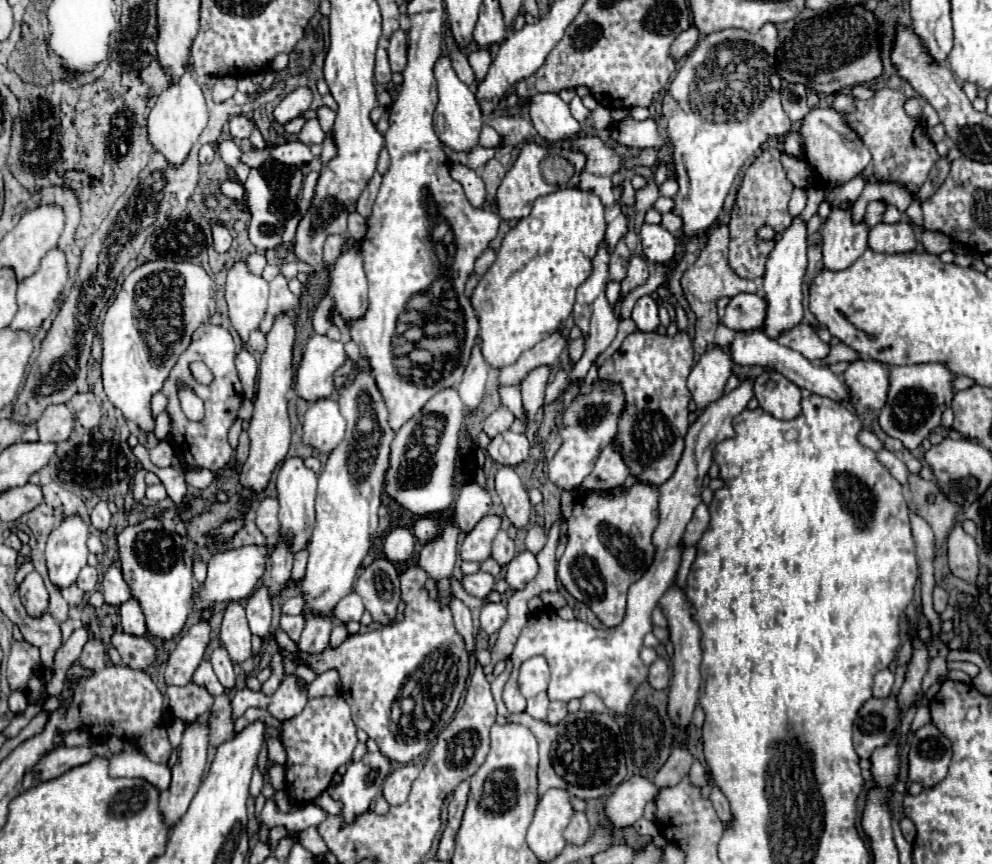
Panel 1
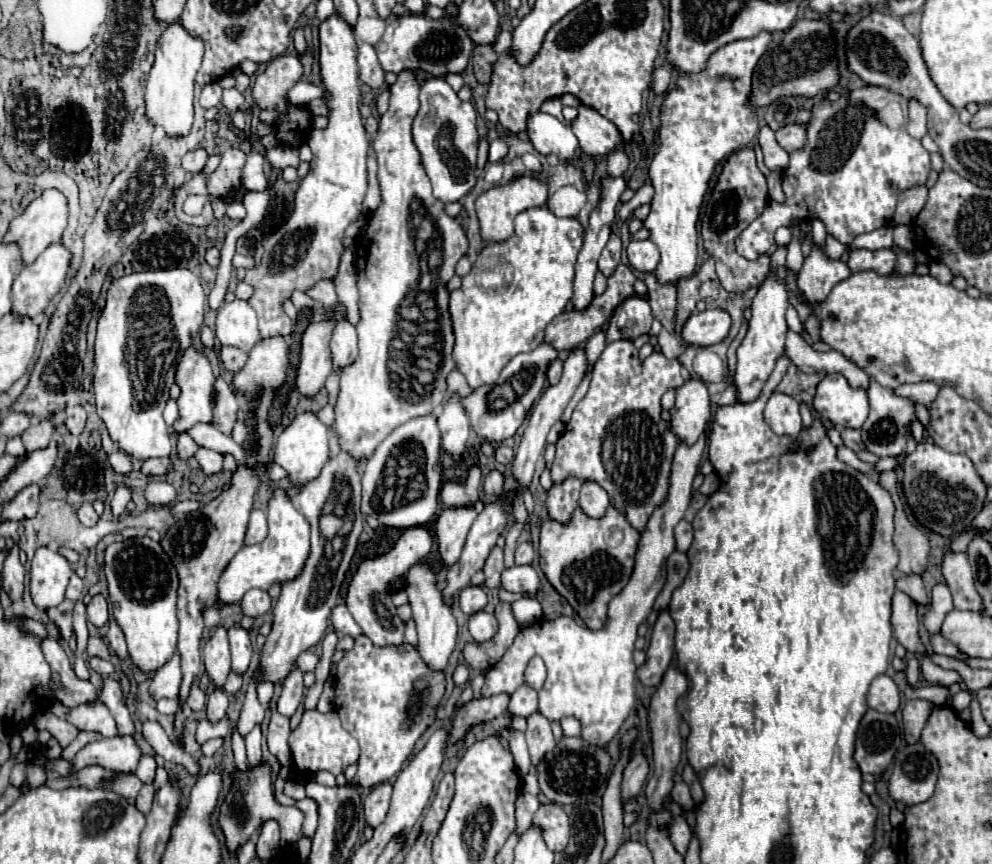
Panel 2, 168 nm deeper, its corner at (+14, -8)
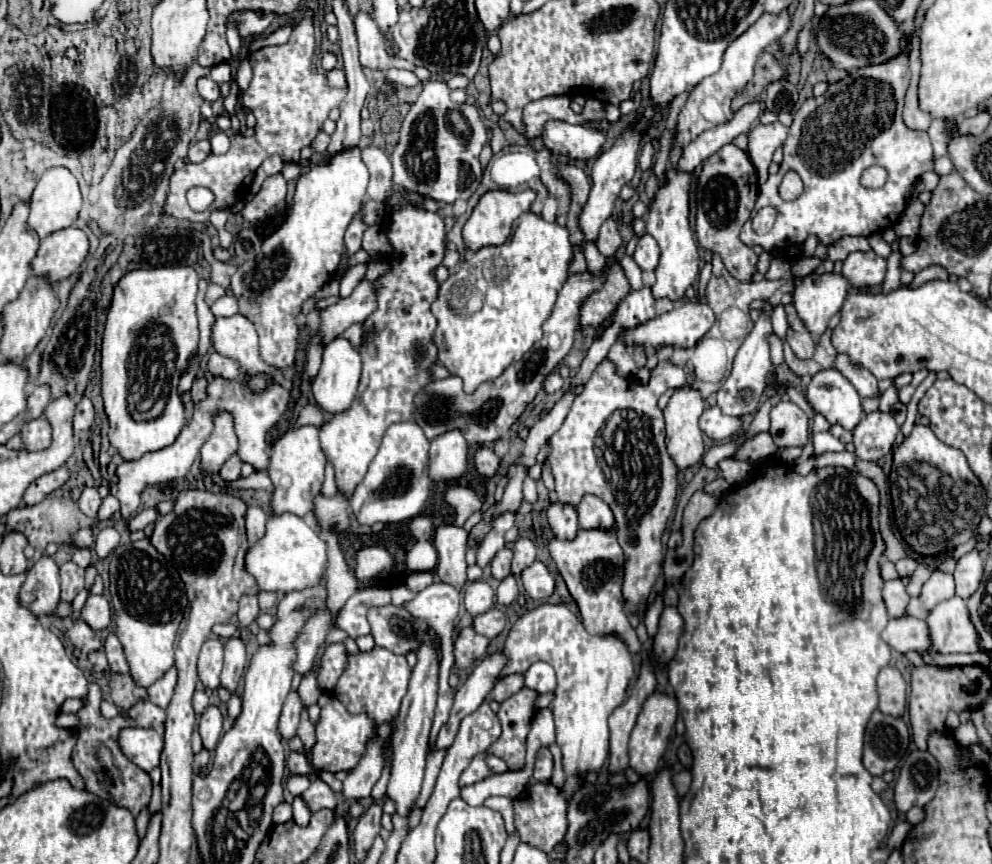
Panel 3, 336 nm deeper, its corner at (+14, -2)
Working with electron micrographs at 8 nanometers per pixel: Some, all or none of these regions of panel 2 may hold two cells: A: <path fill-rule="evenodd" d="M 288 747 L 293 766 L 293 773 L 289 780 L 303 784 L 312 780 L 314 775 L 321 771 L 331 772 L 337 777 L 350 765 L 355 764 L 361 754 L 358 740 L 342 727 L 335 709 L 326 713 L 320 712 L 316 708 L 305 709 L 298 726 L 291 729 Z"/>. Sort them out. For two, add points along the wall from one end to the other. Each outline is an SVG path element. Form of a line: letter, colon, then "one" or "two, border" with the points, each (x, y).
A: one

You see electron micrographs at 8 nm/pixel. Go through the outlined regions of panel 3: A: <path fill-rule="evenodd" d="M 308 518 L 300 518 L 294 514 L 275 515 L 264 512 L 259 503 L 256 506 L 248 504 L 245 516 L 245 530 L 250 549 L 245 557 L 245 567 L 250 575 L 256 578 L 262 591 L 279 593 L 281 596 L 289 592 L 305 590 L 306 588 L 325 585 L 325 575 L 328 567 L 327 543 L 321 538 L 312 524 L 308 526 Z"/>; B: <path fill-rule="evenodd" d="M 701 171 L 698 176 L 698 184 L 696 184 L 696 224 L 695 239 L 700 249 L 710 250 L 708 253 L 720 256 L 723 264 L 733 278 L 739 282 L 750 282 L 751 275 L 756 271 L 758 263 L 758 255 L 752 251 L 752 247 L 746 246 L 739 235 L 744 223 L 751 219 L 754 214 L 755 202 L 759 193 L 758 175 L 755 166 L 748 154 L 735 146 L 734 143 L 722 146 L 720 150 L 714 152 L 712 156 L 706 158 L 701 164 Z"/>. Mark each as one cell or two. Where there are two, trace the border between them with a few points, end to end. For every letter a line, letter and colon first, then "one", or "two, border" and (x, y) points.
A: two, border (269, 515), (266, 520), (265, 532), (251, 547)
B: one

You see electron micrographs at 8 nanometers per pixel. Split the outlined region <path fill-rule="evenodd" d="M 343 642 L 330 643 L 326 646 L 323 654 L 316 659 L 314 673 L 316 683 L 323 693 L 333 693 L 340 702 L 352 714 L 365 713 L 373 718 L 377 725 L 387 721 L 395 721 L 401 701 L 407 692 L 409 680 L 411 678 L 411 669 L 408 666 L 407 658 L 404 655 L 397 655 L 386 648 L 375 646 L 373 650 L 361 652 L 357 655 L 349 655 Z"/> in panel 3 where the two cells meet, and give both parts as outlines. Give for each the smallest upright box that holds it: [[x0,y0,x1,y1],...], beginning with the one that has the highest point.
[[314,643,349,693],[333,646,411,726]]

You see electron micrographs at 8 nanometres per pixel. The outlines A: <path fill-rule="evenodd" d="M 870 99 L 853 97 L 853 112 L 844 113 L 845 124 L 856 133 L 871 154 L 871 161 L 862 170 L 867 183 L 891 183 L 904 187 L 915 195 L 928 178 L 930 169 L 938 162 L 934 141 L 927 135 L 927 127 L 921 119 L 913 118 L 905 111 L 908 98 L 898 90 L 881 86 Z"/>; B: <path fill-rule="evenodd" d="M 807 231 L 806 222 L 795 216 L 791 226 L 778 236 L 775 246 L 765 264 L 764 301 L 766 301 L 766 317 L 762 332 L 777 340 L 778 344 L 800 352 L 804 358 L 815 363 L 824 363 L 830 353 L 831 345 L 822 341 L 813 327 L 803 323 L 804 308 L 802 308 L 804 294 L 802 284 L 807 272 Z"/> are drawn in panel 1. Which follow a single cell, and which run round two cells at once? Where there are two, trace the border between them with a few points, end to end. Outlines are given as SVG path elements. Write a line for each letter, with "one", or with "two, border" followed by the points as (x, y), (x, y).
A: one
B: two, border (802, 323), (798, 323), (782, 333), (777, 339)

